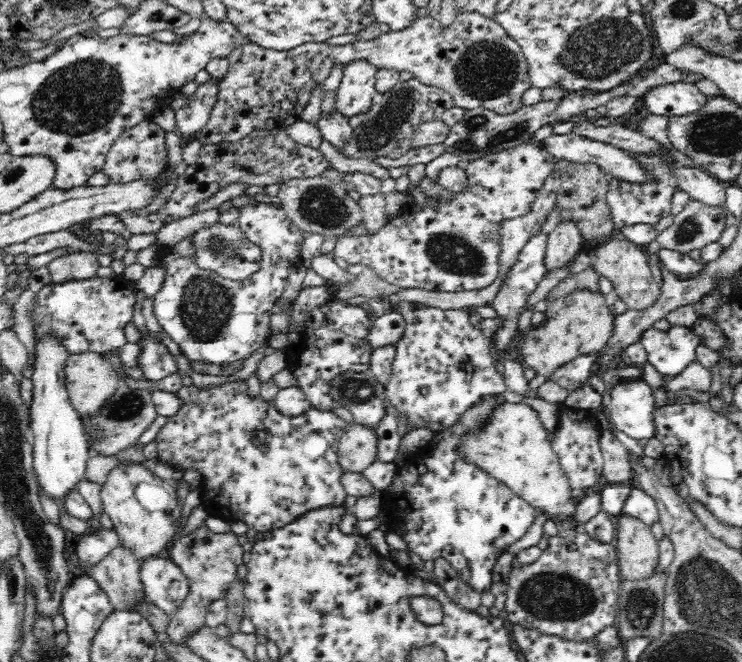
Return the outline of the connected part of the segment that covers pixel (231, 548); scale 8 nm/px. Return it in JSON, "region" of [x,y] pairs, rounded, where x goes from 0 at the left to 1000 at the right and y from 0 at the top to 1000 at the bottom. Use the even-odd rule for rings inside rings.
{"region":[[[272,793],[253,811],[235,817],[228,837],[255,881],[253,899],[240,912],[236,924],[228,927],[230,962],[235,968],[249,974],[251,958],[276,943],[276,934],[286,909],[302,905],[310,894],[310,888],[321,878],[319,864],[321,855],[327,850],[327,831],[315,805],[288,807]]]}

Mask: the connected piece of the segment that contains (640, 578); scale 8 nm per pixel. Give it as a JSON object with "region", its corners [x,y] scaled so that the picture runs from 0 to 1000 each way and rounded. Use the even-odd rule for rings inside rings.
{"region":[[[833,779],[834,858],[838,878],[868,879],[889,855],[889,825],[877,795]]]}

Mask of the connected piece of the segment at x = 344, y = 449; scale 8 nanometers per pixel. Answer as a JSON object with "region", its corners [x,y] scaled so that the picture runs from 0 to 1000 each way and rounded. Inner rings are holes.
{"region":[[[469,640],[454,671],[454,693],[465,710],[487,715],[509,695],[508,644]]]}

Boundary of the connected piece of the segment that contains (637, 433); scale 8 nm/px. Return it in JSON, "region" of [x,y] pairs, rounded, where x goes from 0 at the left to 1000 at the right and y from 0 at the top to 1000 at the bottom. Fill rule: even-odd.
{"region":[[[865,571],[830,574],[823,586],[821,616],[829,644],[849,662],[865,665],[884,659],[881,597]]]}

